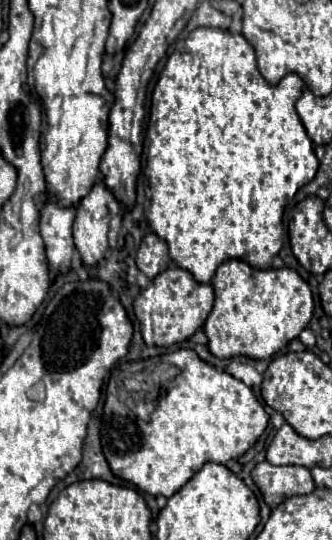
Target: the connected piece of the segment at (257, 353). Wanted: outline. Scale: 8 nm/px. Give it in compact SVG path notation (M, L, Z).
M234 258L218 266L212 286L216 300L204 324L204 332L208 336L208 348L216 358L248 356L268 360L290 340L298 338L314 312L312 290L292 268L258 270Z

